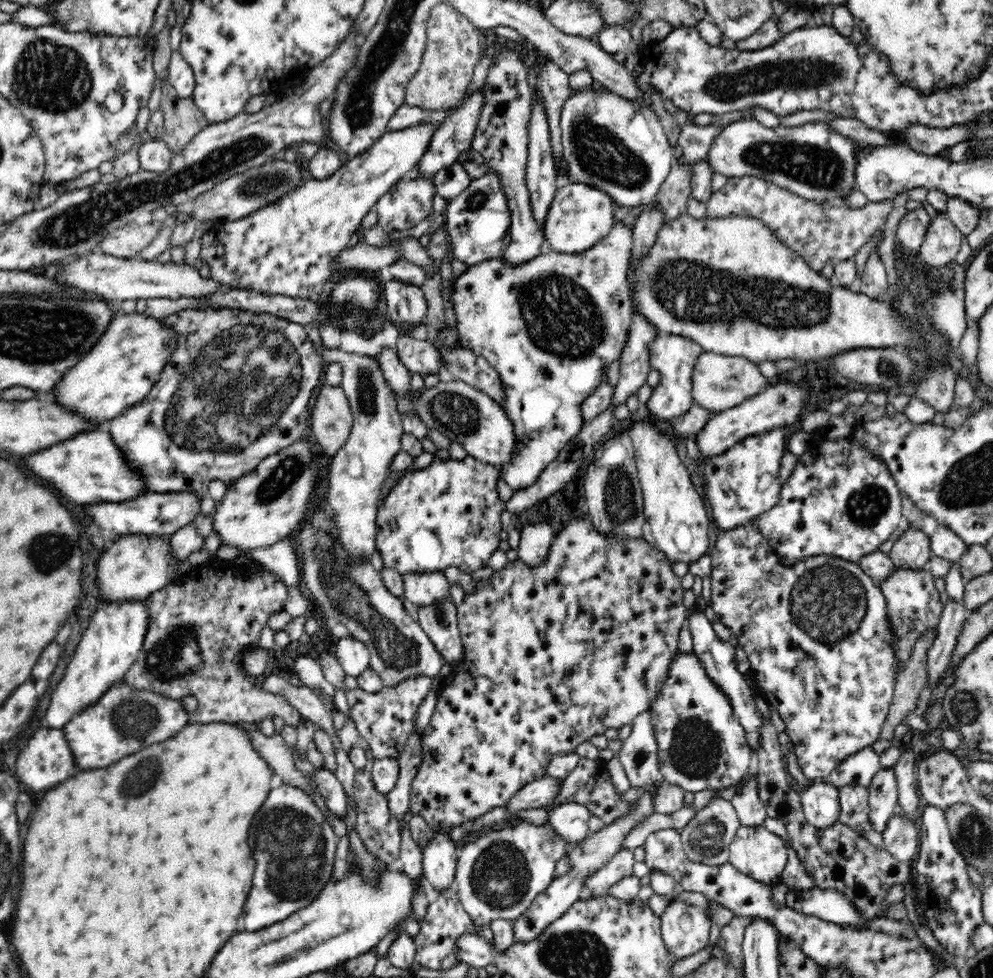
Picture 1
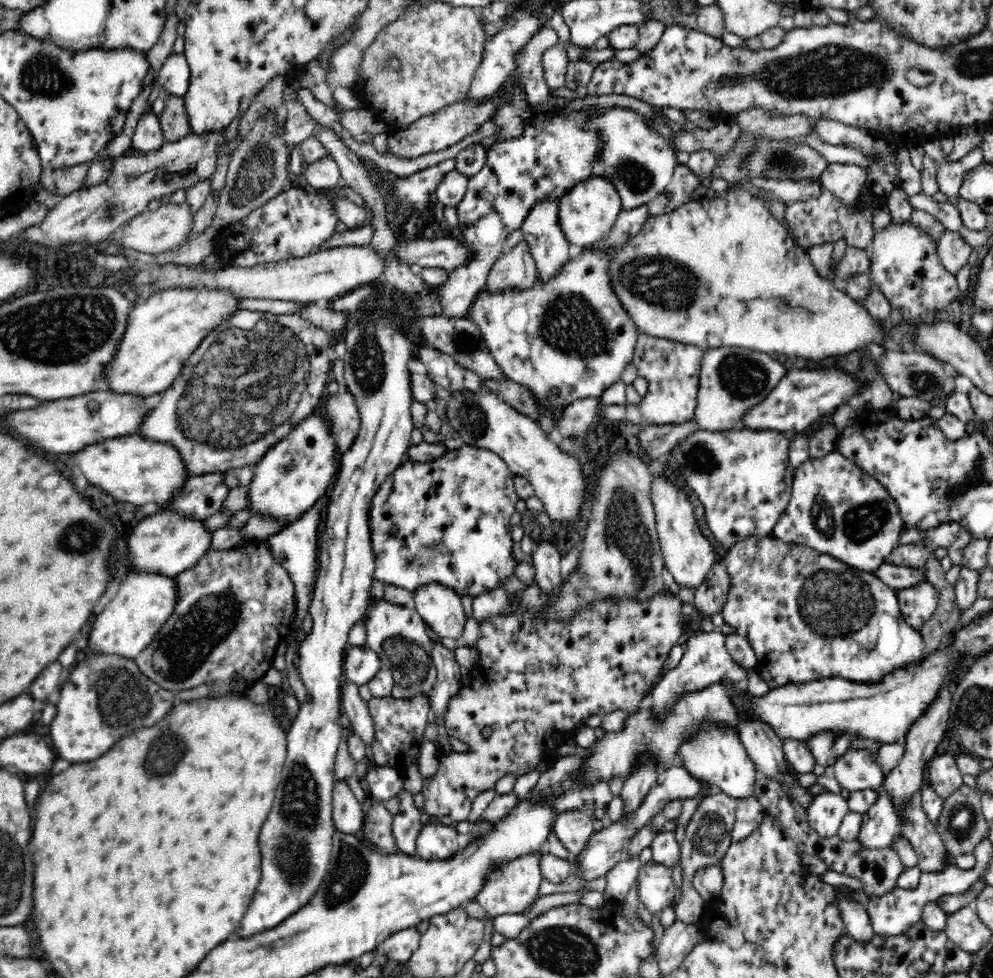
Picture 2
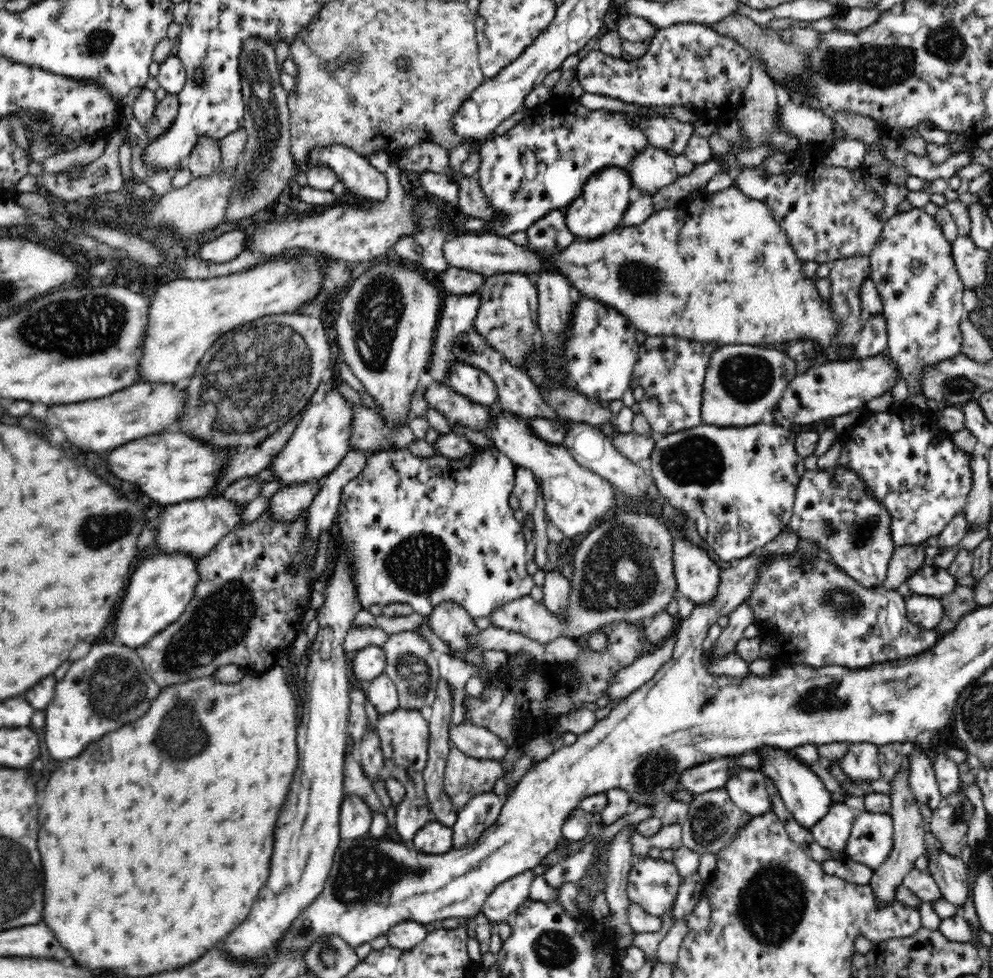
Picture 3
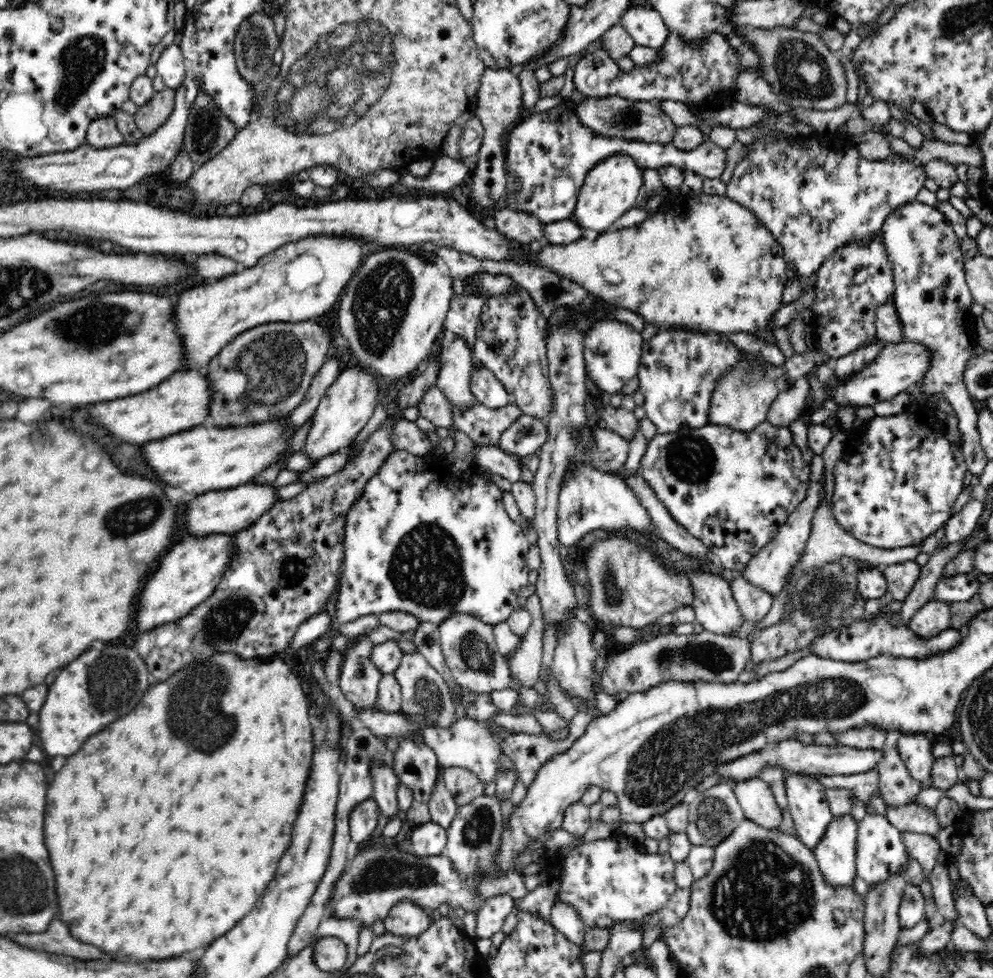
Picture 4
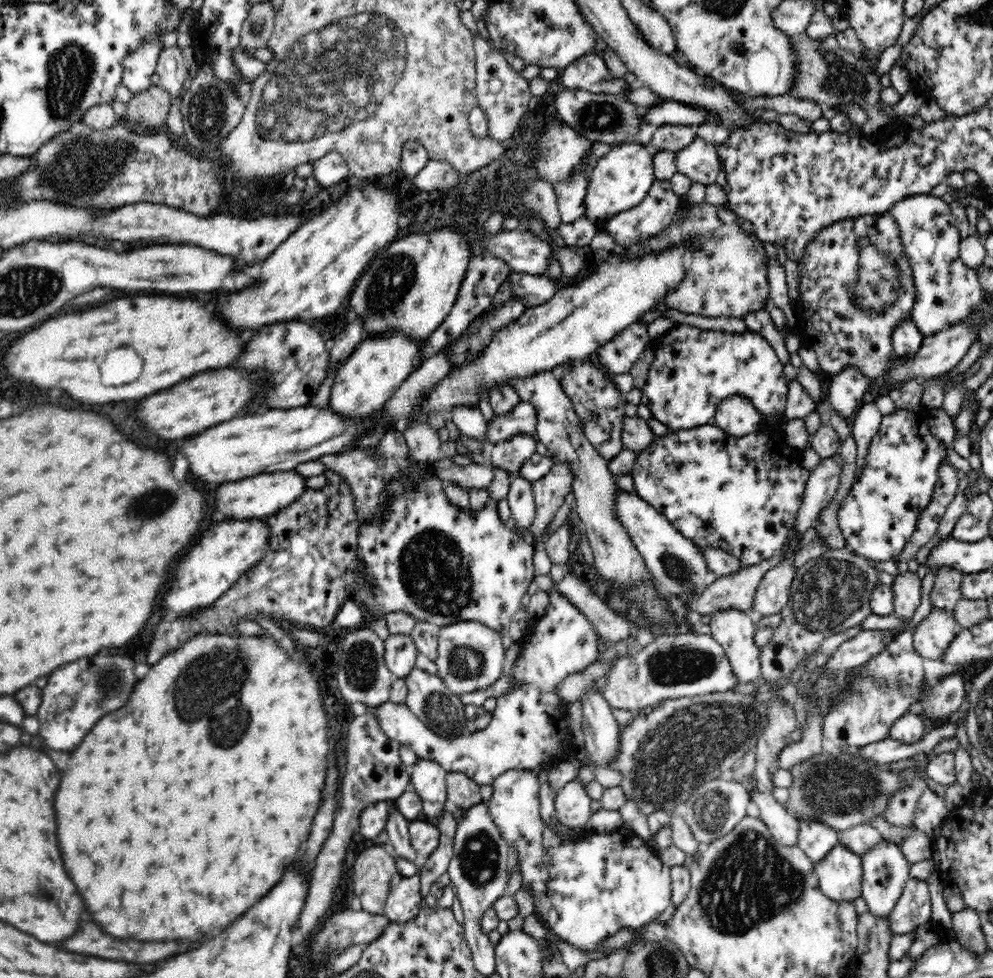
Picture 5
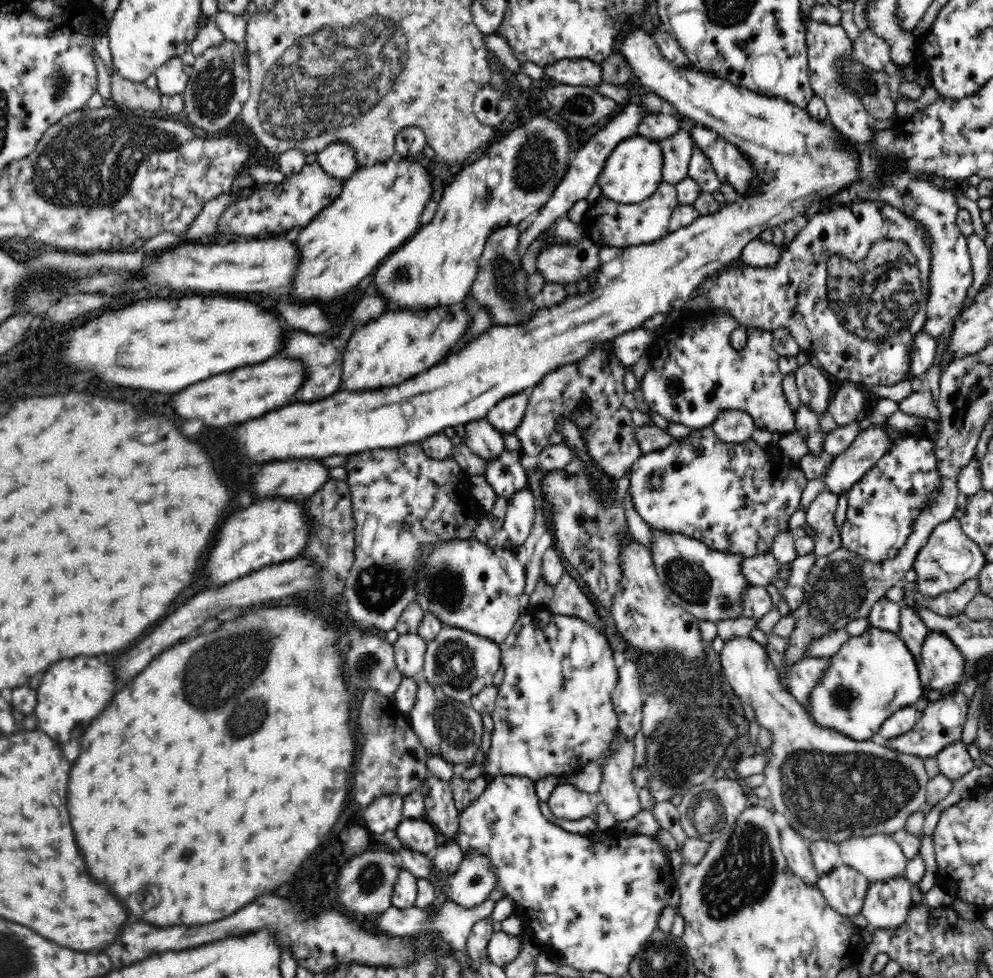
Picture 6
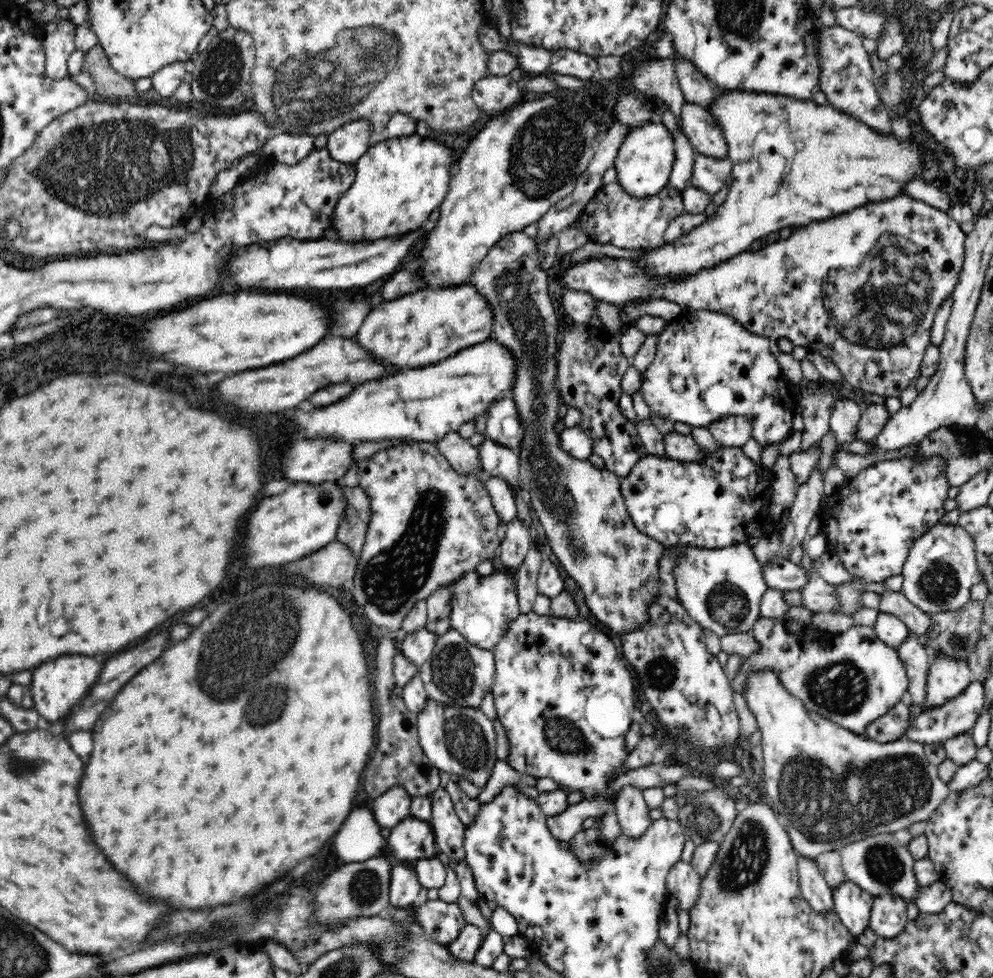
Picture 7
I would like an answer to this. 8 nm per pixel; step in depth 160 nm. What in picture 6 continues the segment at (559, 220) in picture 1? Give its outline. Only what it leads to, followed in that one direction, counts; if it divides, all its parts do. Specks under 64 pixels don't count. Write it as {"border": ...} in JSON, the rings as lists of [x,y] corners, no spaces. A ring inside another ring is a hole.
{"border":[[[642,136],[628,138],[620,142],[608,156],[596,184],[600,188],[600,196],[620,204],[638,204],[650,198],[656,192],[662,180],[661,144],[651,142]]]}

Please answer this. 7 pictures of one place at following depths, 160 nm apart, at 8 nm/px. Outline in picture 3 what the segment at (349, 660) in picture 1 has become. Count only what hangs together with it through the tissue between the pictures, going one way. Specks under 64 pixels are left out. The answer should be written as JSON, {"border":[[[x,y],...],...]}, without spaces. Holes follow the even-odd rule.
{"border":[[[370,645],[356,651],[352,660],[350,672],[353,672],[356,682],[370,682],[384,674],[386,655],[382,647]]]}

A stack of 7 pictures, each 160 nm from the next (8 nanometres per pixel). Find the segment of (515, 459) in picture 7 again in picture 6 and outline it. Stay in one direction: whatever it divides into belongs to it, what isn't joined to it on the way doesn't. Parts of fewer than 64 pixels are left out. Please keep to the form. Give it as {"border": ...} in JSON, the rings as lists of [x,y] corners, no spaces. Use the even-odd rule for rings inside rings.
{"border":[[[486,417],[464,424],[464,430],[465,444],[486,461],[500,456],[500,452],[505,449],[501,432],[496,430]]]}

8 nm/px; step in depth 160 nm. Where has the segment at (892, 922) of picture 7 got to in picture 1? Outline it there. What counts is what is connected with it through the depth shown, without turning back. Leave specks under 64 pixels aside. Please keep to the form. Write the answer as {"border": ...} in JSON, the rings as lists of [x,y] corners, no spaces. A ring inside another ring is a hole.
{"border":[[[880,768],[872,776],[867,789],[871,824],[878,832],[882,832],[888,818],[897,809],[897,778],[893,768]]]}

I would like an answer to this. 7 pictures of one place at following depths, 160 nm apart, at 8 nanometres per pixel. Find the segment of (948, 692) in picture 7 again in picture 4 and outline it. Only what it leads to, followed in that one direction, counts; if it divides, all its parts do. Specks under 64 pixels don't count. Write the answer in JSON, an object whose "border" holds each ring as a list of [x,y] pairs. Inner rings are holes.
{"border":[[[933,599],[914,612],[909,626],[916,635],[922,638],[932,638],[947,630],[950,627],[950,620],[949,603]]]}

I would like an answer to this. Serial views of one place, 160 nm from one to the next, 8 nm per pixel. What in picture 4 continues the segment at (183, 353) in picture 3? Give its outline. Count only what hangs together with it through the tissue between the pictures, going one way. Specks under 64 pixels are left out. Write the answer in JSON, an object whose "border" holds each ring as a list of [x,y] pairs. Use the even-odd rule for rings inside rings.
{"border":[[[326,235],[303,238],[298,242],[291,242],[277,248],[273,253],[262,257],[258,264],[245,268],[240,273],[202,282],[182,290],[172,306],[174,331],[178,335],[178,343],[184,348],[184,354],[180,358],[180,364],[182,364],[180,370],[192,368],[206,375],[206,366],[212,356],[216,356],[222,350],[222,346],[226,346],[242,331],[269,322],[302,322],[328,312],[328,309],[338,302],[340,294],[344,293],[360,262],[371,251],[373,251],[372,248],[368,248],[368,245],[364,245],[364,241],[358,239]]]}

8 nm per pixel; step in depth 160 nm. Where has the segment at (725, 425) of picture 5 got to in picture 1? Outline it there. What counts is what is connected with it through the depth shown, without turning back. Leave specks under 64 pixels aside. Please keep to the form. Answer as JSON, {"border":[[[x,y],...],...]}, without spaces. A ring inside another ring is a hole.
{"border":[[[702,352],[692,368],[693,402],[709,410],[712,415],[738,406],[747,398],[761,393],[766,388],[766,384],[768,380],[760,373],[758,365],[742,357]]]}

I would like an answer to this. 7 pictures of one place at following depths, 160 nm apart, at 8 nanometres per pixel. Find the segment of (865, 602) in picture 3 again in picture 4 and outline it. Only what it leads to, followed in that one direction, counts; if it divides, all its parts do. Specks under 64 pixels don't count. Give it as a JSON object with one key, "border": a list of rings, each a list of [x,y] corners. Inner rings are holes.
{"border":[[[899,611],[863,614],[862,618],[849,626],[835,625],[834,627],[819,634],[808,644],[808,654],[829,658],[842,662],[862,662],[869,658],[876,658],[886,653],[896,658],[928,658],[930,654],[946,652],[952,646],[960,642],[965,636],[966,627],[961,629],[948,628],[940,635],[932,638],[922,638],[910,629],[909,623],[902,621],[902,614]],[[882,614],[881,616],[877,616]]]}

